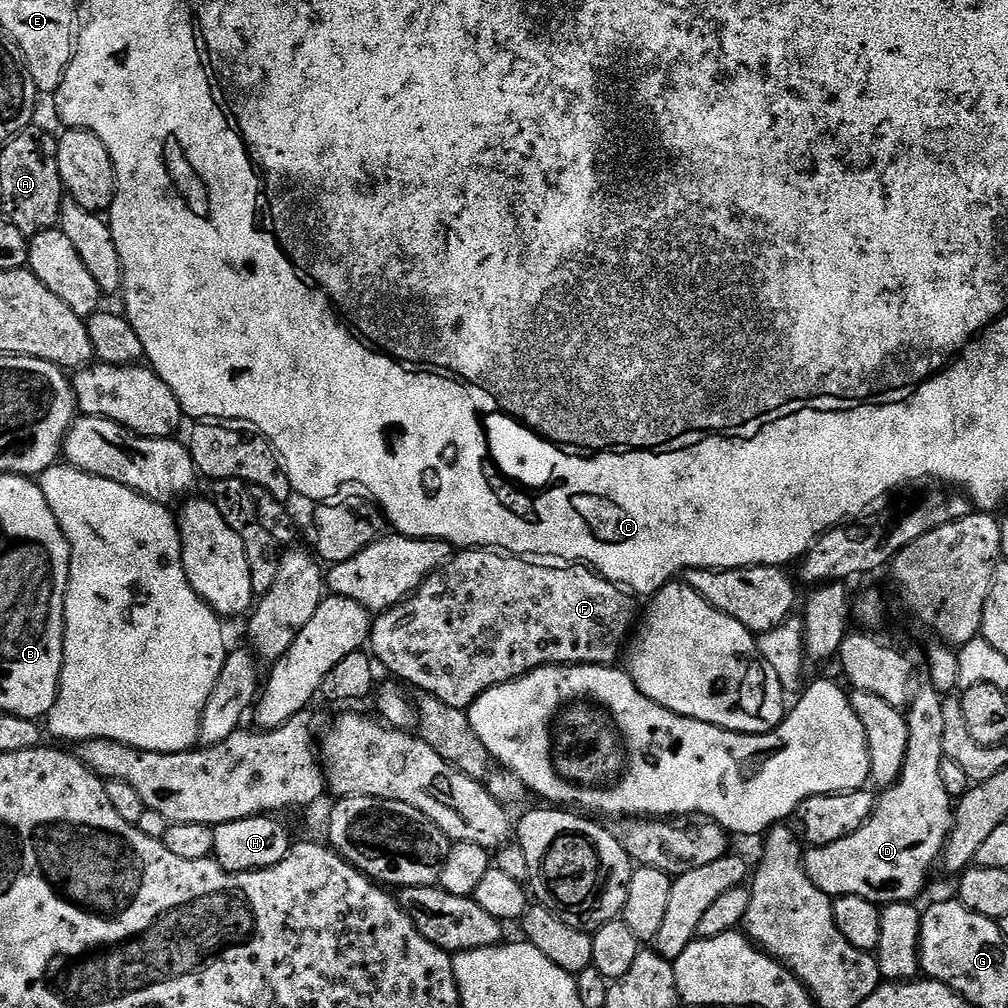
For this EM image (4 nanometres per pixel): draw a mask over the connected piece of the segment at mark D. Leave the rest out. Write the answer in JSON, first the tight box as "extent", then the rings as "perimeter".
{"extent":[803,686,954,906],"perimeter":[[[925,686],[915,689],[912,703],[906,709],[910,742],[900,777],[893,782],[892,787],[879,793],[876,809],[859,830],[846,838],[838,838],[838,842],[830,842],[817,848],[809,847],[803,853],[804,868],[808,872],[810,882],[814,882],[818,890],[833,898],[857,896],[883,906],[915,901],[915,896],[927,886],[932,867],[935,864],[937,867],[938,861],[944,855],[944,843],[952,829],[954,815],[954,797],[946,792],[946,786],[942,784],[942,762],[945,760],[942,746],[943,705],[941,693],[935,688]]]}

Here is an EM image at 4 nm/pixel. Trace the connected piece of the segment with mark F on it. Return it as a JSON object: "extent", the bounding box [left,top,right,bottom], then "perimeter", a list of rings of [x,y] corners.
{"extent":[370,548,638,710],"perimeter":[[[487,548],[460,550],[453,555],[444,567],[434,574],[430,574],[430,578],[426,578],[426,582],[422,582],[422,586],[415,594],[403,600],[401,604],[389,608],[387,612],[379,613],[373,619],[370,633],[370,652],[375,663],[383,671],[385,668],[386,671],[393,672],[397,676],[393,676],[397,681],[403,682],[405,685],[413,684],[416,690],[428,692],[434,698],[446,702],[446,706],[467,710],[486,690],[511,680],[517,680],[519,676],[525,676],[528,672],[533,672],[539,668],[554,668],[574,664],[615,665],[619,661],[616,660],[619,656],[621,659],[622,649],[633,631],[634,621],[638,616],[638,608],[636,612],[631,599],[633,600],[633,597],[620,585],[612,584],[607,578],[582,564],[572,562],[567,566],[553,566],[548,562],[533,562],[531,559],[522,556],[501,554],[499,551]]]}

